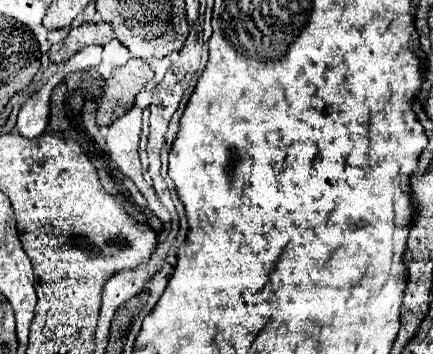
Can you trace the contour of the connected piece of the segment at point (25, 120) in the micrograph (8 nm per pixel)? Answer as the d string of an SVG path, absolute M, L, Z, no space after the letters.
M57 72L55 76L51 76L47 80L47 84L37 90L19 110L17 116L17 128L21 132L21 136L25 138L37 138L45 132L47 124L49 124L49 96L51 90L63 80L63 74Z

